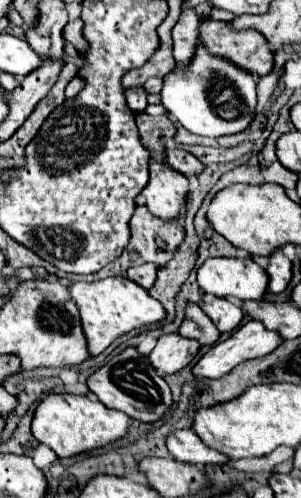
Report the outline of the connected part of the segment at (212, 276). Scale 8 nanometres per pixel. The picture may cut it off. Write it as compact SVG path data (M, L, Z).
M211 259L197 269L197 283L213 297L261 301L267 293L267 273L251 259Z

